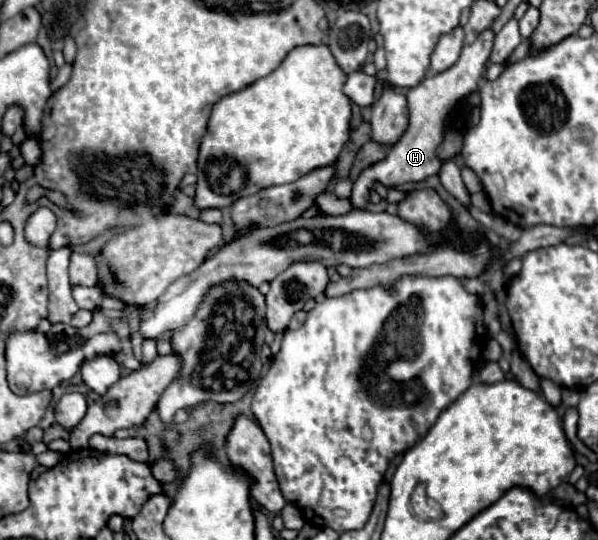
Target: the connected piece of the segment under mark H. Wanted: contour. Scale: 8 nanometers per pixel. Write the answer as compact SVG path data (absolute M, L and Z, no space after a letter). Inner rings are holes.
M485 30L473 44L463 48L459 60L451 68L447 68L445 72L427 76L417 88L411 88L407 92L409 126L407 126L405 134L387 152L387 156L379 162L367 166L355 180L353 192L351 192L351 204L355 210L365 210L367 204L371 204L371 190L375 188L375 182L383 184L385 188L395 188L395 186L401 186L407 182L421 182L427 176L433 176L439 172L441 160L437 158L437 146L445 138L449 112L457 104L457 100L461 100L463 96L477 90L485 62L489 60L491 46L493 46L493 32Z

